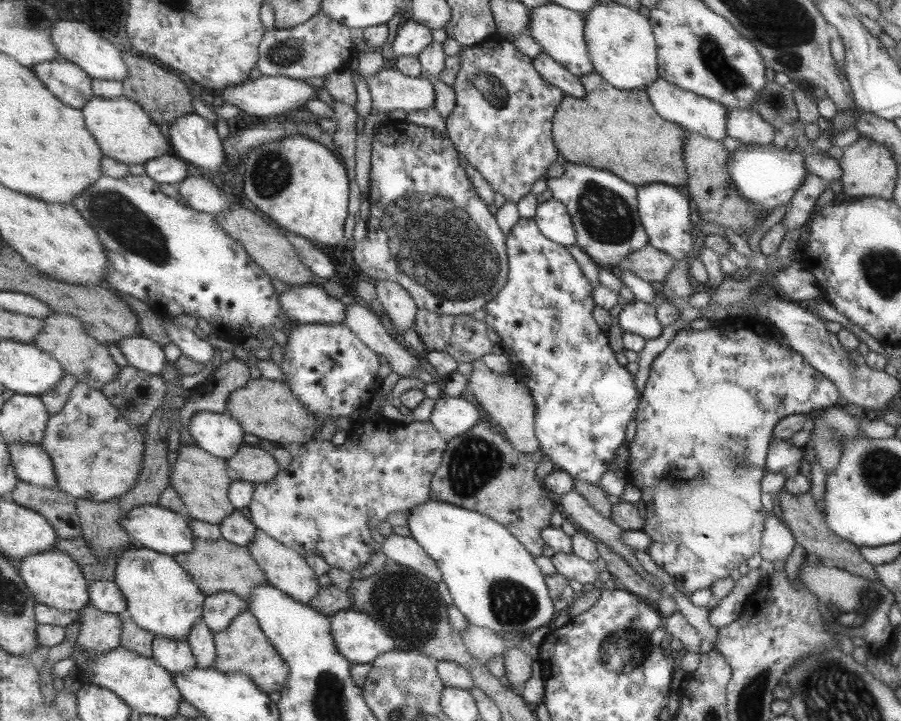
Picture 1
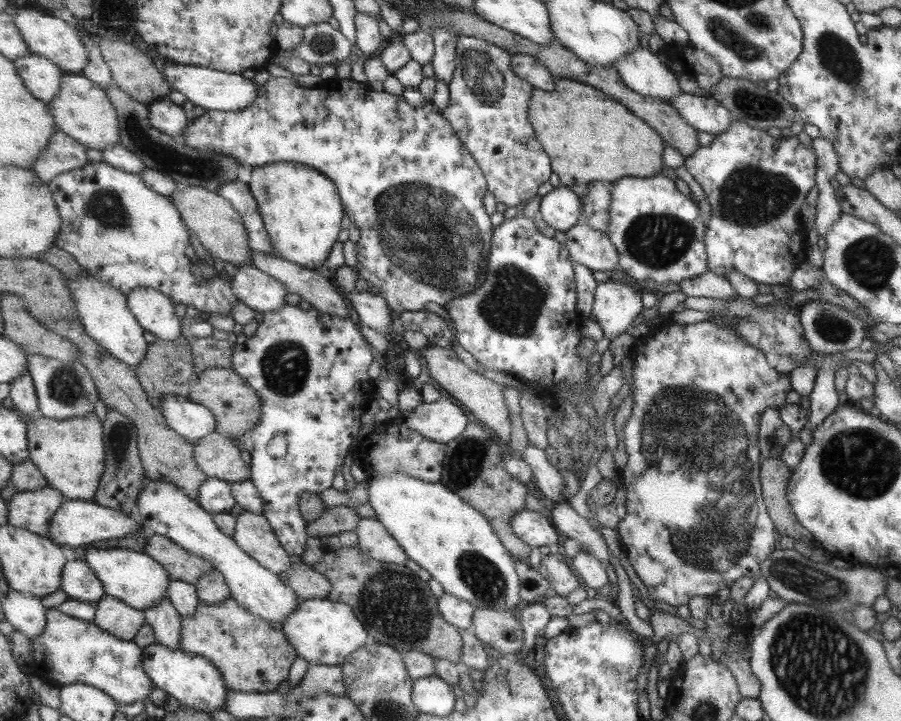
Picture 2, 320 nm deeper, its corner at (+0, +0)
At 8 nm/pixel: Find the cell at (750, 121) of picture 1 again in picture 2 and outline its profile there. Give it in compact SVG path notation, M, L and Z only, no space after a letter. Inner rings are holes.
M681 91L667 103L679 113L685 121L699 132L717 134L728 128L731 117L713 98L693 96Z

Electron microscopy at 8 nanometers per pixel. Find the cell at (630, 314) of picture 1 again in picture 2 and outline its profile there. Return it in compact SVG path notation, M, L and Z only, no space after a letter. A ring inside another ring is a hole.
M608 279L603 282L596 282L590 316L593 316L595 322L601 327L602 336L608 338L608 340L613 340L615 336L619 336L622 332L628 332L633 318L644 308L640 294L637 288L621 284L619 281Z

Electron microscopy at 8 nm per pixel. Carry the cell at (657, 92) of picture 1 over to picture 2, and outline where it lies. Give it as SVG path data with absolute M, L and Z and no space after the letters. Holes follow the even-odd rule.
M637 47L635 52L613 64L613 67L624 87L639 96L651 96L668 103L673 96L681 94L681 90L677 76L661 64L656 55L645 48Z

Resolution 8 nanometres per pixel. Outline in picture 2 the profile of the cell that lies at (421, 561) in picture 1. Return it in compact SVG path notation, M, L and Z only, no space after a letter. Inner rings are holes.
M360 518L354 532L357 535L357 548L369 558L405 566L409 558L376 519Z

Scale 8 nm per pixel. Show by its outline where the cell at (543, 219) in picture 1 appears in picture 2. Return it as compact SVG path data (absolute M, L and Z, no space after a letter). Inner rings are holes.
M559 185L539 199L538 212L555 231L565 232L582 216L582 204L569 187Z

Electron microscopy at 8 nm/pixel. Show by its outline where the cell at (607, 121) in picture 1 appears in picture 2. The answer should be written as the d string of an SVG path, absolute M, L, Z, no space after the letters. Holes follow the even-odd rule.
M556 79L556 88L553 88L553 92L533 88L532 99L529 102L529 120L533 120L533 128L537 128L537 136L541 136L545 152L553 156L553 174L558 176L559 185L585 186L589 182L603 181L611 184L615 179L624 176L655 175L663 166L662 150L665 147L663 138L627 106L621 105L609 97L609 94L603 94L599 89L593 89L581 81Z

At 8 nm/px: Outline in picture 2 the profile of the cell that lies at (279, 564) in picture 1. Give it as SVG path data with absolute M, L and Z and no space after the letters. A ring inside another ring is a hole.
M243 511L237 517L237 528L232 538L249 556L277 575L291 570L290 553L285 551L265 516Z

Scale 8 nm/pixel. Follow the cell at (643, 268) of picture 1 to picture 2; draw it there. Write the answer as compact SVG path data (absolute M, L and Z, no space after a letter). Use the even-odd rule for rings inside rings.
M577 222L568 231L564 232L565 241L562 243L573 259L573 262L588 268L591 271L601 270L601 272L617 267L617 253L615 247L601 231L593 230L587 223Z

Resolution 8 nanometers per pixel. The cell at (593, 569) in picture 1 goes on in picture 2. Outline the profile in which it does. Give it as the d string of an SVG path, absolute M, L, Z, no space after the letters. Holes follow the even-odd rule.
M558 549L543 557L537 573L549 583L551 593L561 597L573 592L579 586L577 578L571 573Z

